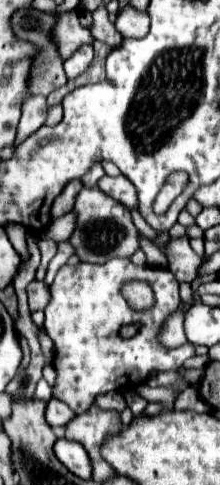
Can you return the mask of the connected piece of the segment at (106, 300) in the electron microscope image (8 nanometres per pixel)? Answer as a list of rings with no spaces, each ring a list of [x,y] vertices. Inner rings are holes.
[[[112,259],[104,264],[64,265],[54,279],[52,301],[44,309],[44,329],[54,341],[54,397],[64,401],[74,413],[84,413],[98,395],[144,383],[158,371],[178,371],[188,357],[194,357],[194,345],[186,343],[176,349],[166,349],[158,341],[158,335],[180,303],[178,283],[170,271],[148,271],[148,267],[132,265],[130,259]],[[132,279],[142,279],[152,287],[154,305],[150,309],[136,311],[124,301],[122,285]],[[136,321],[142,323],[138,335],[122,339],[120,327]]]

